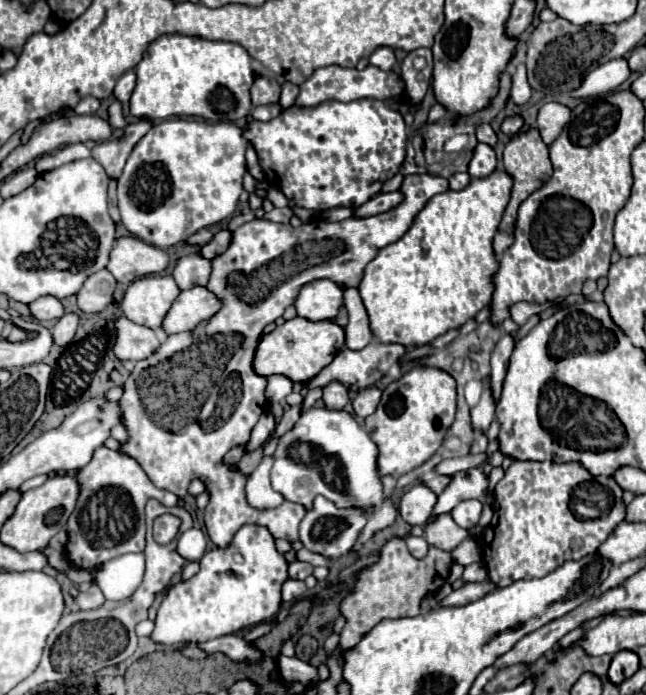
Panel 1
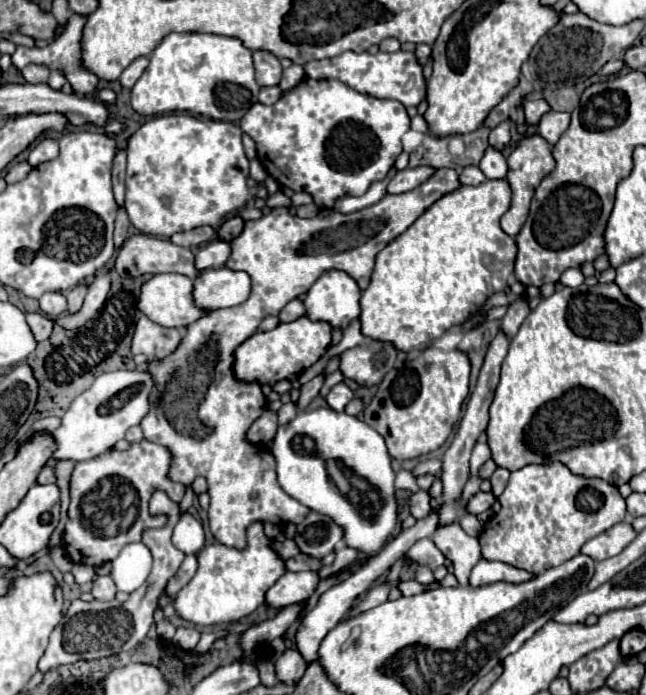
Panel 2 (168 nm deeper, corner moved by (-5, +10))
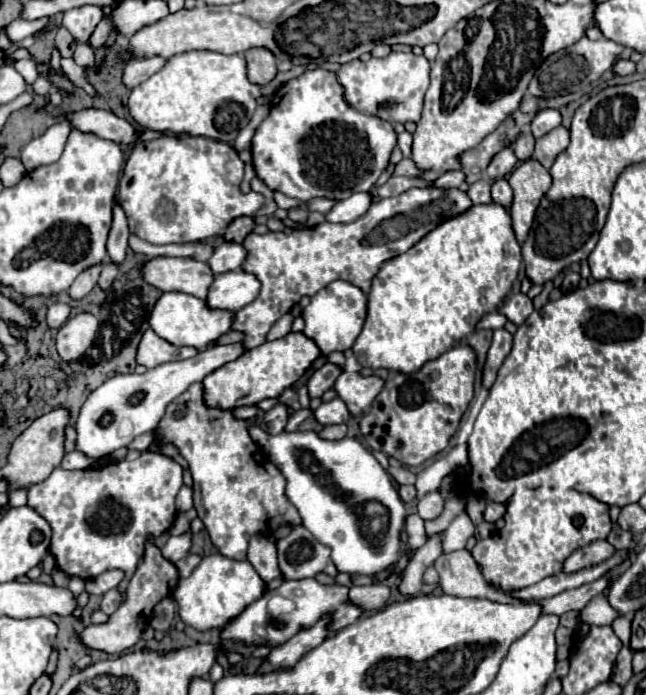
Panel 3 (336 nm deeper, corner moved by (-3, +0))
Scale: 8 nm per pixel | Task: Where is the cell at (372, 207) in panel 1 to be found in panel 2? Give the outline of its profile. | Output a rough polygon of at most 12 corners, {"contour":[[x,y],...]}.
{"contour":[[404,168],[390,180],[390,194],[408,192],[426,182],[436,168]]}

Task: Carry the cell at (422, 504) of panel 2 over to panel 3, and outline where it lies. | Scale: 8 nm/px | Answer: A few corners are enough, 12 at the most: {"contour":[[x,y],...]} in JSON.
{"contour":[[418,514],[406,518],[408,546],[420,548],[426,542],[424,520]]}

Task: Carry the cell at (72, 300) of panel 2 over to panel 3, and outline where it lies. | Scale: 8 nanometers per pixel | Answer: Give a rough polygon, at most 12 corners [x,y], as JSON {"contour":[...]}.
{"contour":[[102,264],[84,270],[68,296],[82,300],[98,284]]}

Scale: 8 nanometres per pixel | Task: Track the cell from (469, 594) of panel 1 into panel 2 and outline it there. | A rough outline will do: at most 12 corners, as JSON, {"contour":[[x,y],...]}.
{"contour":[[480,560],[470,586],[512,582],[522,584],[534,574],[504,562]]}

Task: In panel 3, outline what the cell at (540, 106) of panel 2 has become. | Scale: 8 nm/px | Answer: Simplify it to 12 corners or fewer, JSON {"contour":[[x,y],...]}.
{"contour":[[552,108],[540,110],[532,120],[532,134],[540,138],[560,126],[562,116]]}

